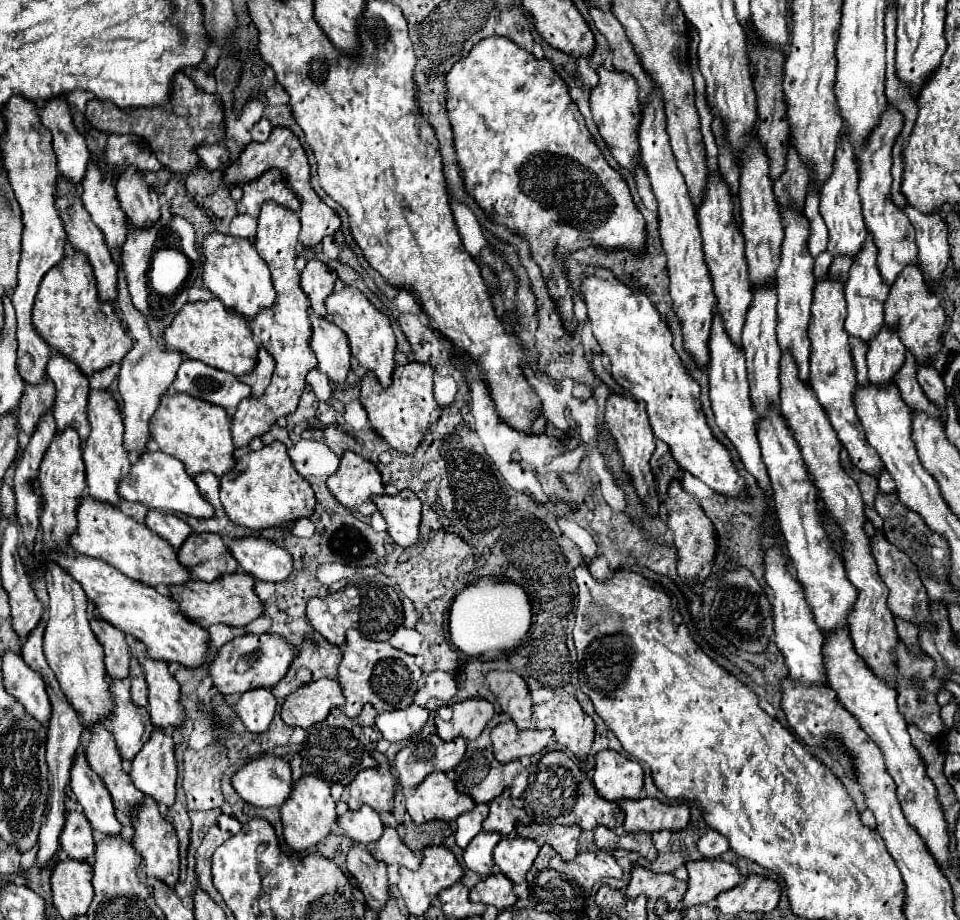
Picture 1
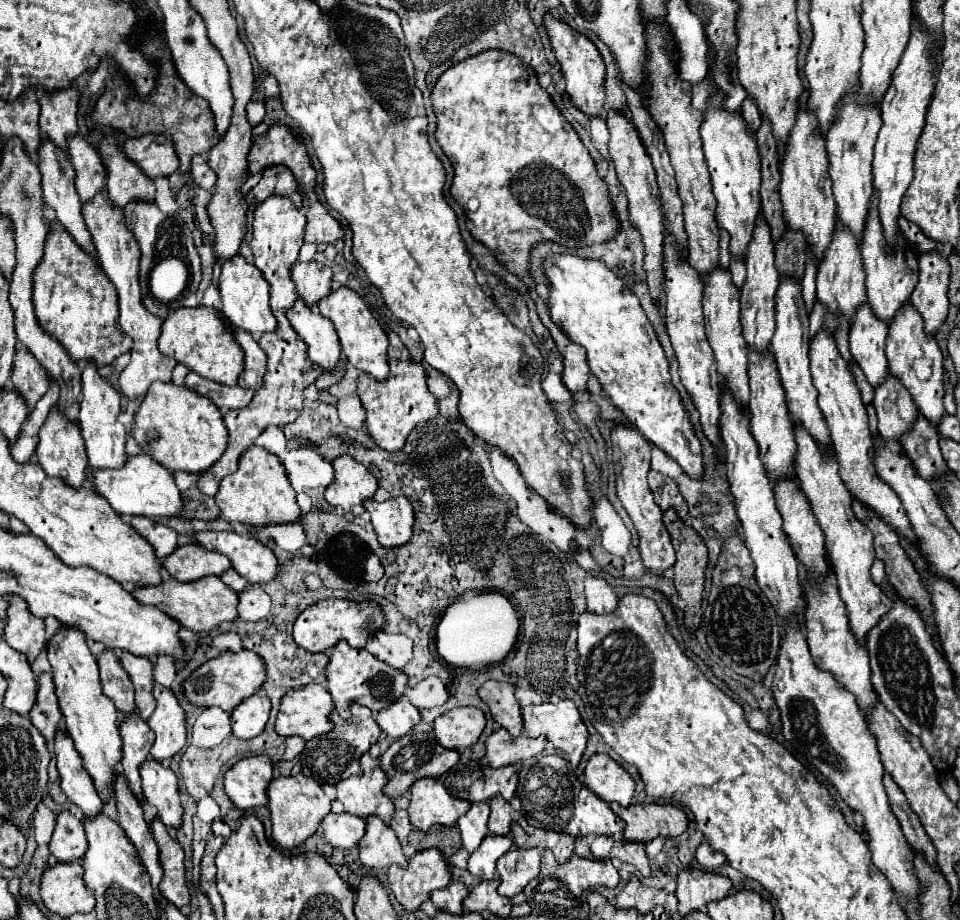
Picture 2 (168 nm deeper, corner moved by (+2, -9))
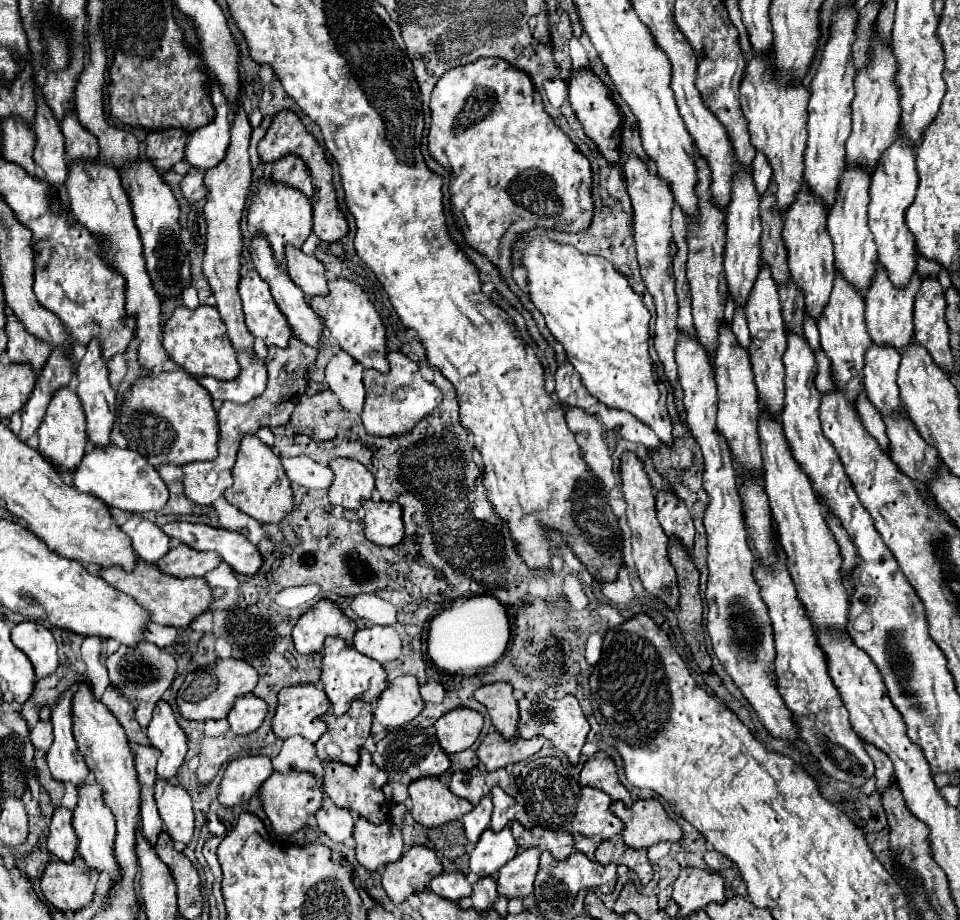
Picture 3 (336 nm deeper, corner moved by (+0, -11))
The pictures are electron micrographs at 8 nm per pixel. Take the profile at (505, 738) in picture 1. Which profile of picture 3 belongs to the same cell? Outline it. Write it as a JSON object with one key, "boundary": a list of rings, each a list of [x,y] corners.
{"boundary":[[[490,732],[488,736],[484,736],[476,754],[478,754],[478,760],[484,764],[484,768],[492,772],[534,756],[542,748],[542,744],[544,744],[542,736],[530,738],[530,740],[514,736],[510,740],[504,740],[498,732]]]}

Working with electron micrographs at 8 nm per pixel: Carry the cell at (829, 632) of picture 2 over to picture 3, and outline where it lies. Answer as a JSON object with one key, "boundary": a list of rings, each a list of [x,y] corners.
{"boundary":[[[762,412],[758,422],[762,458],[764,458],[764,490],[770,500],[772,518],[780,536],[780,544],[788,556],[788,570],[796,584],[798,598],[802,600],[810,620],[820,628],[846,630],[848,624],[848,592],[840,578],[840,548],[826,526],[824,508],[818,504],[810,488],[808,476],[798,468],[790,446],[786,444],[786,436],[782,432],[782,424]]]}

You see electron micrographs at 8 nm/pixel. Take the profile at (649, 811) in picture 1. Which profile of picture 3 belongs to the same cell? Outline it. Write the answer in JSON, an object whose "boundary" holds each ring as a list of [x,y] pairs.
{"boundary":[[[656,798],[636,800],[630,808],[622,802],[612,802],[610,810],[624,822],[622,838],[630,848],[650,848],[664,840],[678,842],[682,838],[680,826],[668,818]]]}

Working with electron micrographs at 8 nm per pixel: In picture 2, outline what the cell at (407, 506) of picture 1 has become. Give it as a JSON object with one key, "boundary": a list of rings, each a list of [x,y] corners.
{"boundary":[[[396,496],[386,502],[364,502],[366,510],[372,516],[374,532],[384,548],[404,546],[412,538],[412,524],[414,524],[414,510],[408,498]]]}

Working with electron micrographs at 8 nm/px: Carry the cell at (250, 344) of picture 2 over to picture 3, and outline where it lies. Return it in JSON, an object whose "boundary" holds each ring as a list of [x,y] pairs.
{"boundary":[[[242,104],[234,116],[232,122],[232,142],[226,152],[226,158],[206,170],[204,174],[204,188],[208,188],[206,194],[206,206],[204,206],[204,220],[206,220],[206,252],[204,252],[204,276],[208,278],[208,284],[212,288],[212,294],[216,298],[216,308],[228,328],[228,336],[232,340],[232,346],[236,350],[252,348],[254,336],[250,336],[244,316],[242,316],[242,302],[238,296],[238,280],[240,280],[240,252],[242,252],[242,232],[240,232],[240,218],[242,210],[250,192],[250,156],[248,156],[248,144],[250,144],[252,126],[246,120],[246,114],[242,110]]]}

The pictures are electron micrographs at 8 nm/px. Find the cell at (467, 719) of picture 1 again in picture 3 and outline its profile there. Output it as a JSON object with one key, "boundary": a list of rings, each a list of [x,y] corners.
{"boundary":[[[454,708],[442,714],[434,728],[438,742],[446,754],[456,754],[470,748],[480,736],[484,718],[470,708]]]}

